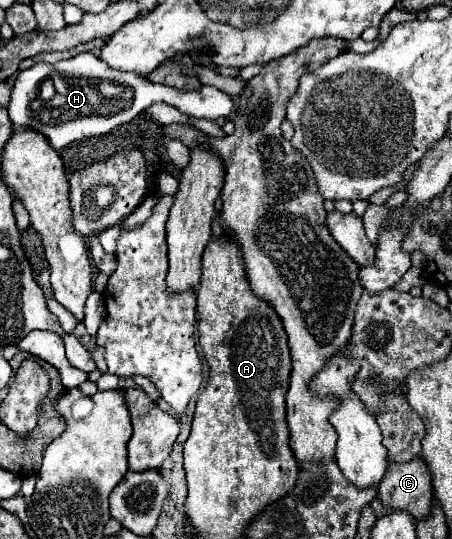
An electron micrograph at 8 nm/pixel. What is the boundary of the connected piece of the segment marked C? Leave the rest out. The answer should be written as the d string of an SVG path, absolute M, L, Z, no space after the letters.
M422 457L406 463L392 463L378 489L380 499L392 511L408 511L414 519L426 519L434 503L432 473Z

